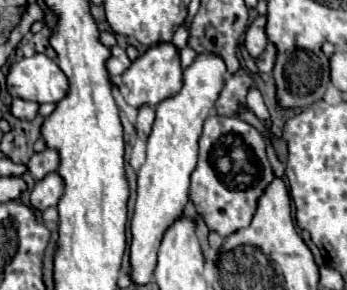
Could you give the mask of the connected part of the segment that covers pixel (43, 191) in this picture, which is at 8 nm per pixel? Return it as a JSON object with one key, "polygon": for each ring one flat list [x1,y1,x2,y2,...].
{"polygon":[[54,171,54,173,48,173,44,179,36,181,34,189,32,189,32,207,38,209,38,211,44,211,46,207,52,207,52,205,58,205,60,197,64,193,64,181,62,177]]}

